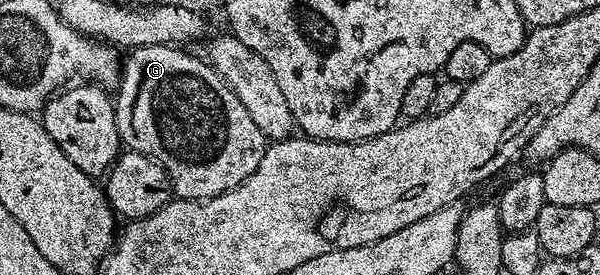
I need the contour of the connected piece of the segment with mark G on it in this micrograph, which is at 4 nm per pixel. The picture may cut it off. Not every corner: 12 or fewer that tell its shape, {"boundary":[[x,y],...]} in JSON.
{"boundary":[[125,55],[114,123],[179,199],[236,188],[268,140],[210,63]]}

